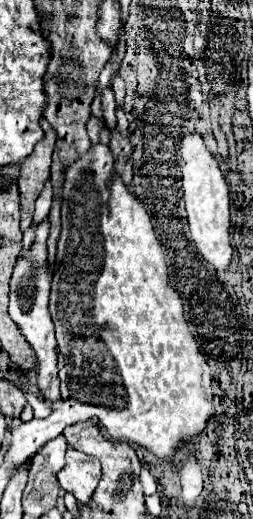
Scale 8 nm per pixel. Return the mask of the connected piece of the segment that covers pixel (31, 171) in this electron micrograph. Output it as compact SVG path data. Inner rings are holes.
M45 118L39 120L45 136L35 144L35 150L31 156L27 156L21 162L21 174L19 174L19 192L21 192L21 230L27 230L33 220L33 208L39 192L43 190L45 180L49 178L51 170L51 154L55 146L55 132L47 124Z

